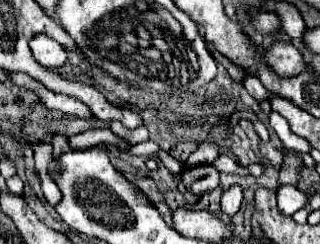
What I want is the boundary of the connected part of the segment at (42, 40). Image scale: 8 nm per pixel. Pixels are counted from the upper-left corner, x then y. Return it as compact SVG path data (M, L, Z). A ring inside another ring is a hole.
M38 34L30 40L30 50L32 56L38 64L42 64L48 70L60 68L66 62L66 50L46 34Z

